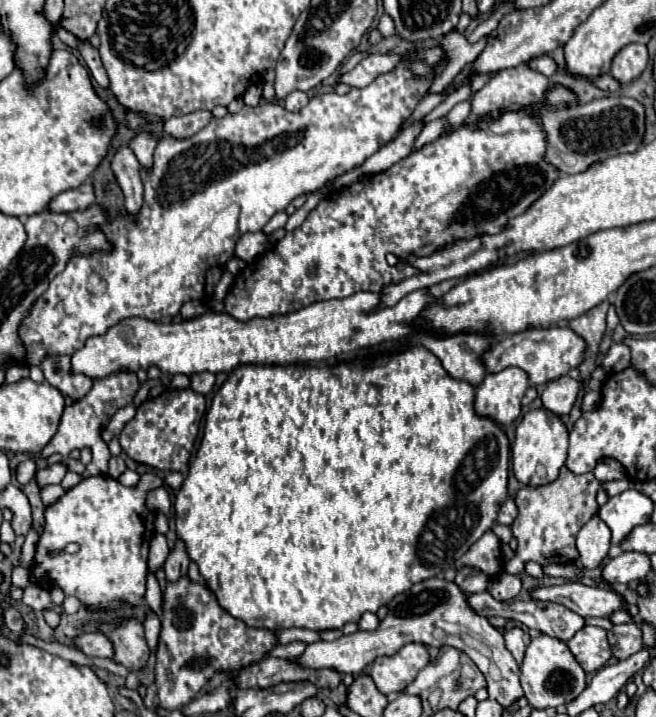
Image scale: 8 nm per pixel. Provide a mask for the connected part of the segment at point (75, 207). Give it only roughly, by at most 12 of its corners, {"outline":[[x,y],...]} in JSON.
{"outline":[[90,181],[60,193],[50,211],[70,213],[88,209],[94,203]]}

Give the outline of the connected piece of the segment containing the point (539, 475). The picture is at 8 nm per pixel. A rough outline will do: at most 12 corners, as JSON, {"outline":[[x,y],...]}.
{"outline":[[530,409],[516,427],[514,475],[552,483],[566,461],[568,429]]}

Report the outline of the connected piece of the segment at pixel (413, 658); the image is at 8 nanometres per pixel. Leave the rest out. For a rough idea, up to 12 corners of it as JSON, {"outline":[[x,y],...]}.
{"outline":[[422,643],[372,663],[380,693],[402,691],[430,663]]}

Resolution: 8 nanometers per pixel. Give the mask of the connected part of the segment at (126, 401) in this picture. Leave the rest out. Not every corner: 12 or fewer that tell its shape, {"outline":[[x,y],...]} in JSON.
{"outline":[[134,371],[94,379],[66,407],[56,435],[38,453],[68,457],[90,449],[92,477],[106,475],[110,451],[102,429],[132,403]]}

